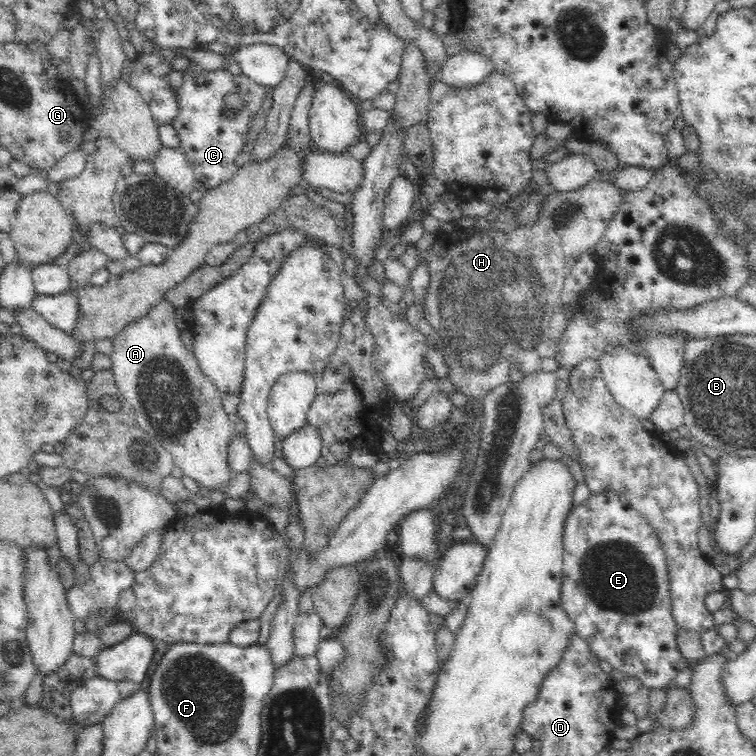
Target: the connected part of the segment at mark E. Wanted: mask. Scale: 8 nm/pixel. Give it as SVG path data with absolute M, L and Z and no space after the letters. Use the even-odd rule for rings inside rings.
M605 490L597 493L590 493L586 502L572 505L567 513L563 528L563 578L561 586L561 601L570 615L570 620L576 623L576 634L586 641L590 650L601 660L608 661L613 669L620 670L626 677L637 678L641 686L648 688L667 688L673 683L674 678L684 668L688 668L692 663L682 656L676 644L677 627L674 617L671 615L671 602L669 597L669 580L667 579L667 560L662 550L660 541L647 520L629 504L624 495Z

